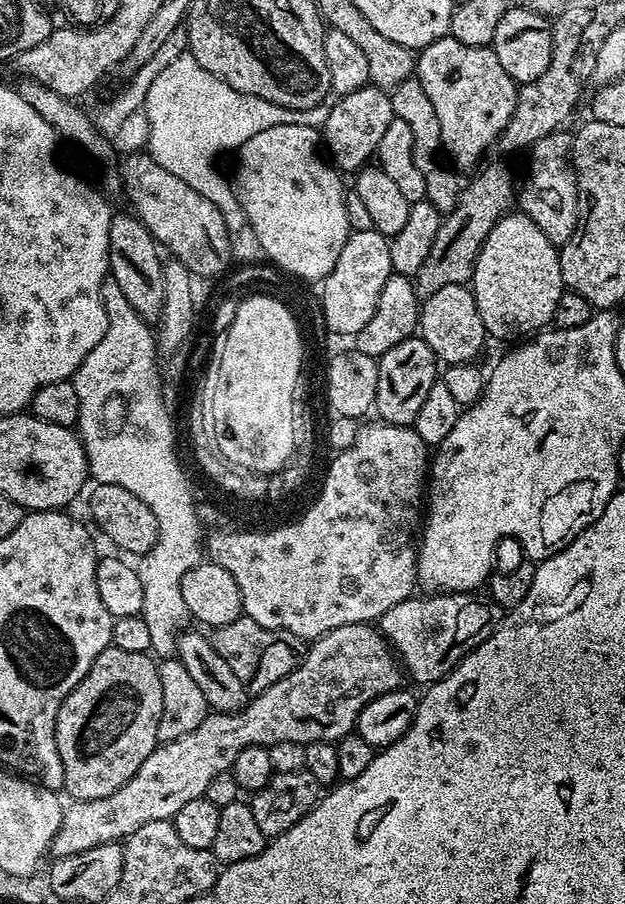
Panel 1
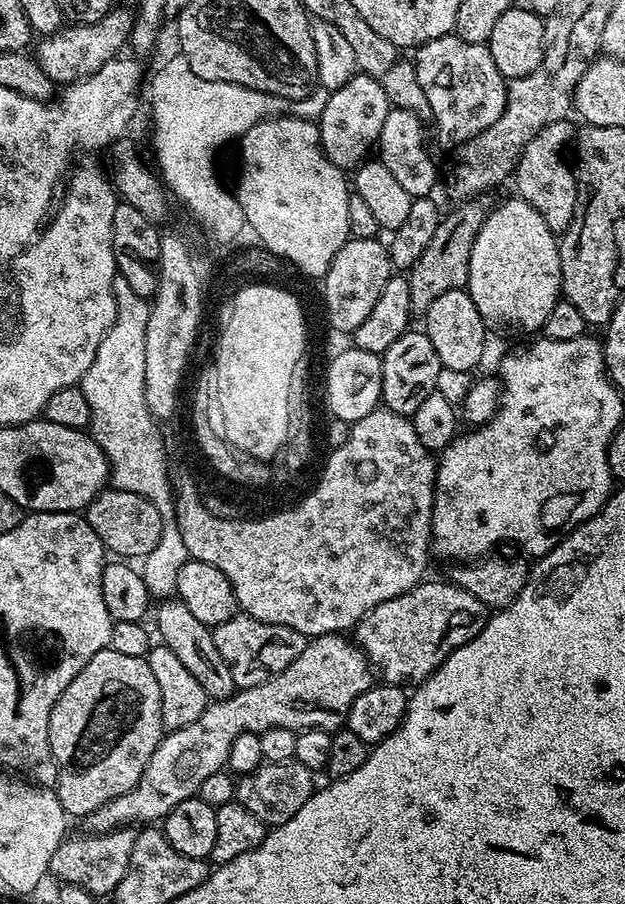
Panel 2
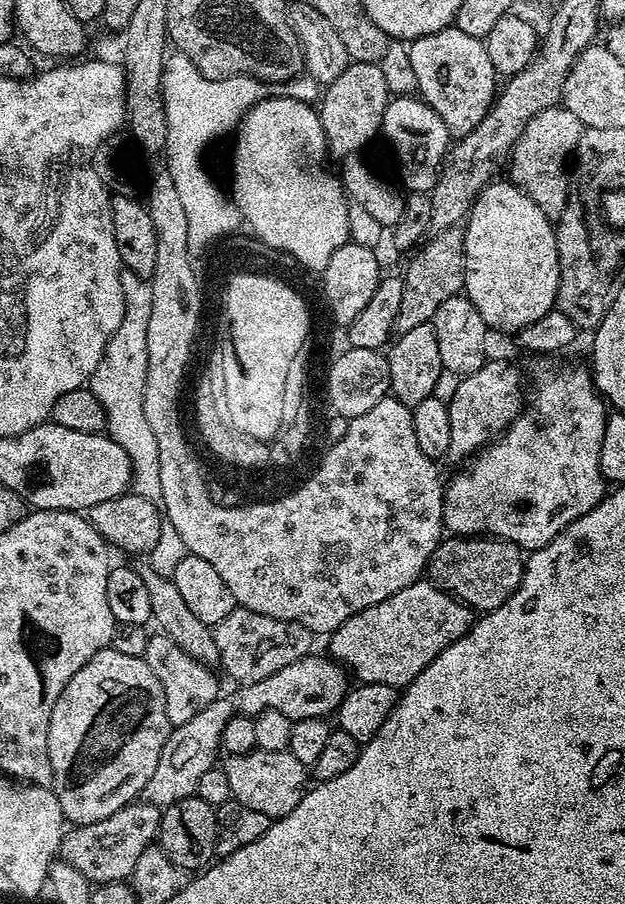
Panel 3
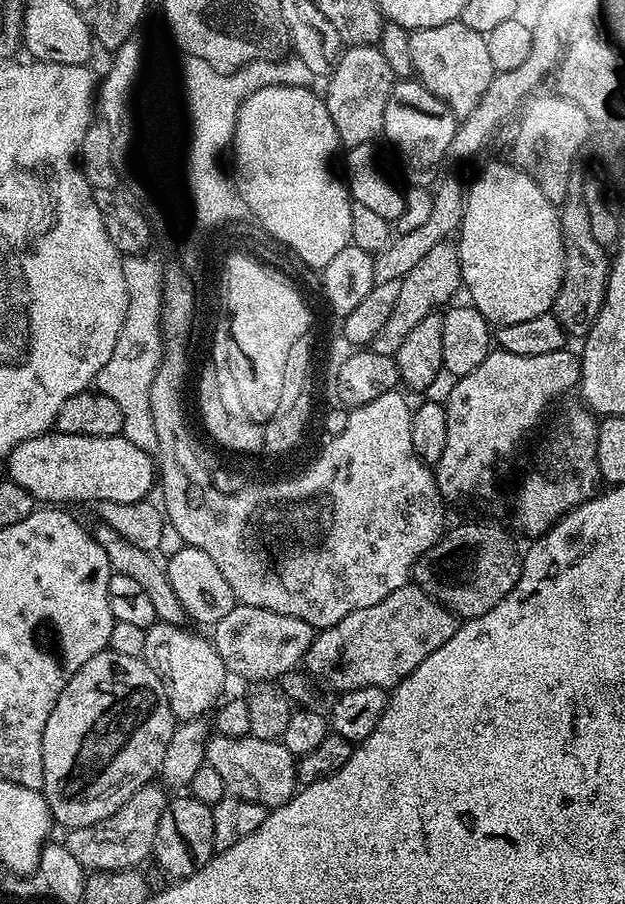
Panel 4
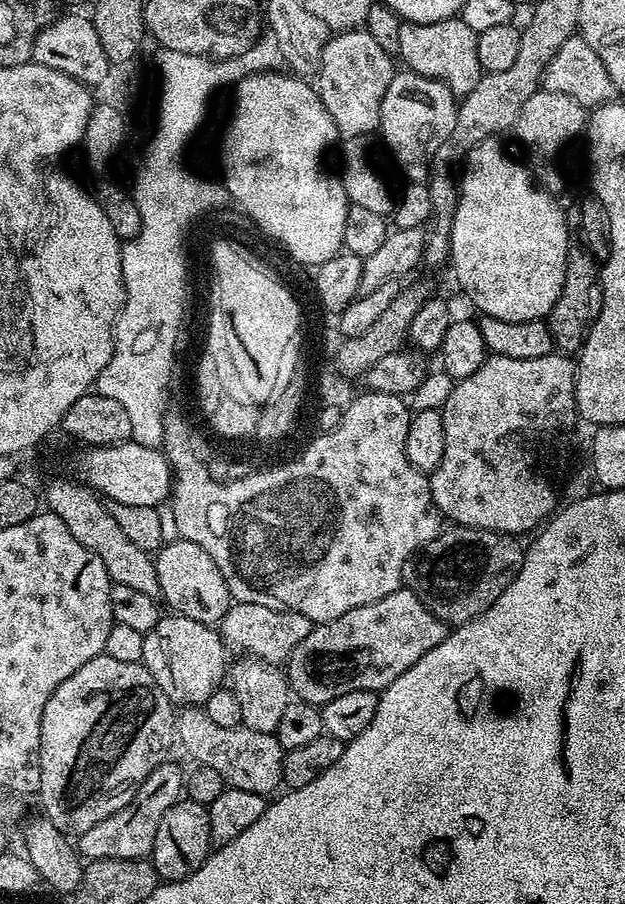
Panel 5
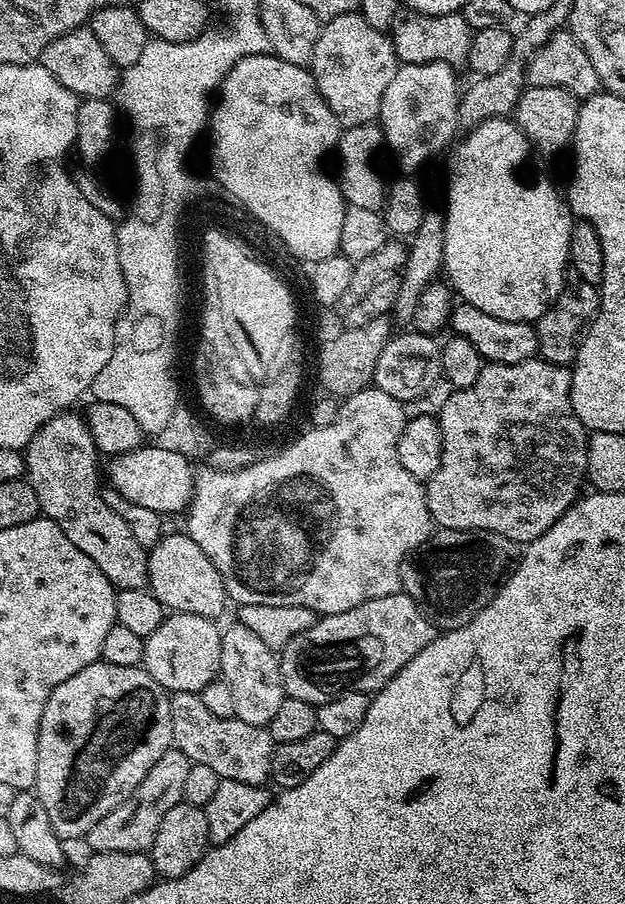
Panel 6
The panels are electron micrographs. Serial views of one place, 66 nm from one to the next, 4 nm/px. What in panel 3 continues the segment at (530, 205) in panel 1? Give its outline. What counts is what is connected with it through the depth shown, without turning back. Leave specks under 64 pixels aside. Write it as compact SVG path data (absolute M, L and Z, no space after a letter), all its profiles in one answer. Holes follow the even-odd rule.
M563 106L547 108L538 114L534 114L534 118L530 118L530 122L526 122L522 134L516 139L516 145L512 147L510 157L510 172L512 168L510 179L512 183L517 184L528 195L530 202L534 202L534 206L538 206L538 210L542 210L542 214L546 214L546 218L553 222L559 221L569 211L570 161L573 159L584 130L583 122L575 114L570 114L568 108Z

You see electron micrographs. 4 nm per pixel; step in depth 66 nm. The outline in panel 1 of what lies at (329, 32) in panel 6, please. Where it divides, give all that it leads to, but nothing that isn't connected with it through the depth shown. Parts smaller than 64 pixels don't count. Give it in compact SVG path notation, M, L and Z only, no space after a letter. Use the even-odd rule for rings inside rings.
M369 86L339 97L322 126L322 144L328 147L331 163L344 174L359 172L375 157L378 142L382 142L392 119L392 98L385 89Z

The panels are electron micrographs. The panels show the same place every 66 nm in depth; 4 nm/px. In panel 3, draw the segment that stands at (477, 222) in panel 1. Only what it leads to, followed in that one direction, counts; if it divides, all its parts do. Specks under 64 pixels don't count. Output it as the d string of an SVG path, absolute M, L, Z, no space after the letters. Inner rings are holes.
M457 226L448 228L445 232L435 233L416 254L417 256L409 262L408 269L402 272L404 289L402 290L402 310L396 319L397 333L414 330L414 326L429 323L435 318L435 311L442 302L461 295L464 291L466 250L463 227Z

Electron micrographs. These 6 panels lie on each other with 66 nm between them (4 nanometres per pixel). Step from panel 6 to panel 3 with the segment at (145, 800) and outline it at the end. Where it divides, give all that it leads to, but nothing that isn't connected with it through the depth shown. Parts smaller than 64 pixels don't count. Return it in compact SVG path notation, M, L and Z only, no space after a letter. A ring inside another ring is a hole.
M126 802L110 818L93 824L77 824L63 833L59 859L65 860L78 870L93 885L119 884L131 877L142 850L146 850L157 839L160 831L161 809L155 804Z

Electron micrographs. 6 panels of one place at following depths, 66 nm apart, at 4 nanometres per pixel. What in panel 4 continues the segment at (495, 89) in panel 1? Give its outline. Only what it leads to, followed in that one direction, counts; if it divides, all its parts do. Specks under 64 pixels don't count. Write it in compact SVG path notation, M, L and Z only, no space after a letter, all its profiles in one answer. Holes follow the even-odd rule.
M451 20L442 26L430 26L409 31L410 62L415 79L430 90L430 94L437 96L457 118L463 118L471 114L478 102L481 101L486 88L489 86L494 69L490 62L490 53L486 51L486 36L470 28L461 20Z

